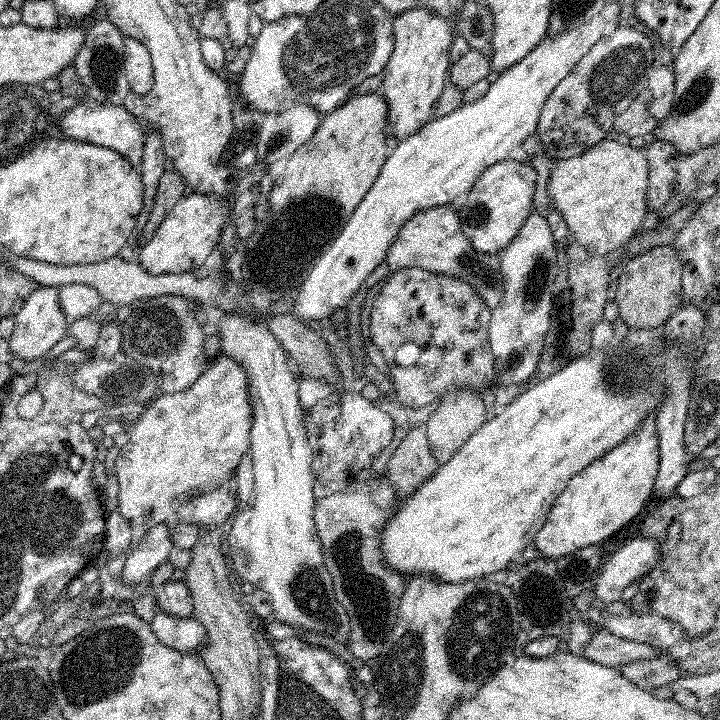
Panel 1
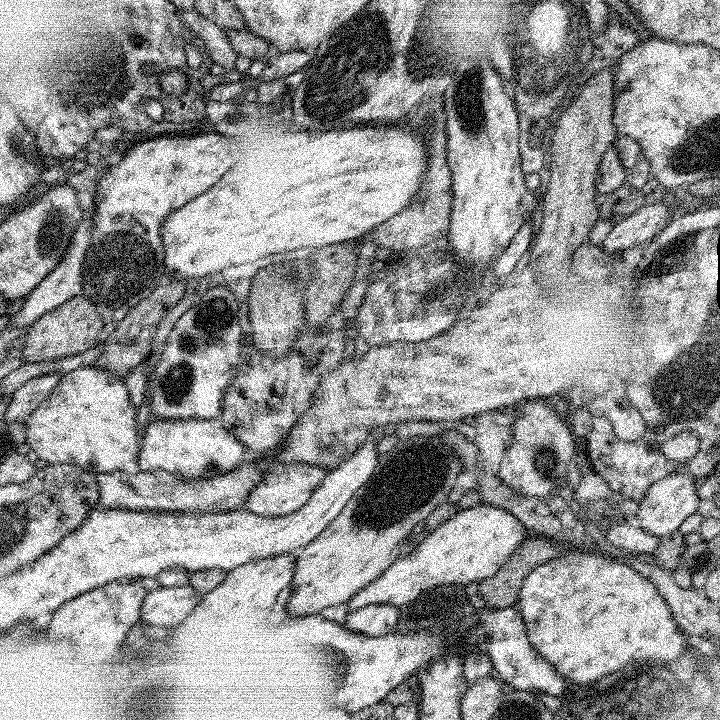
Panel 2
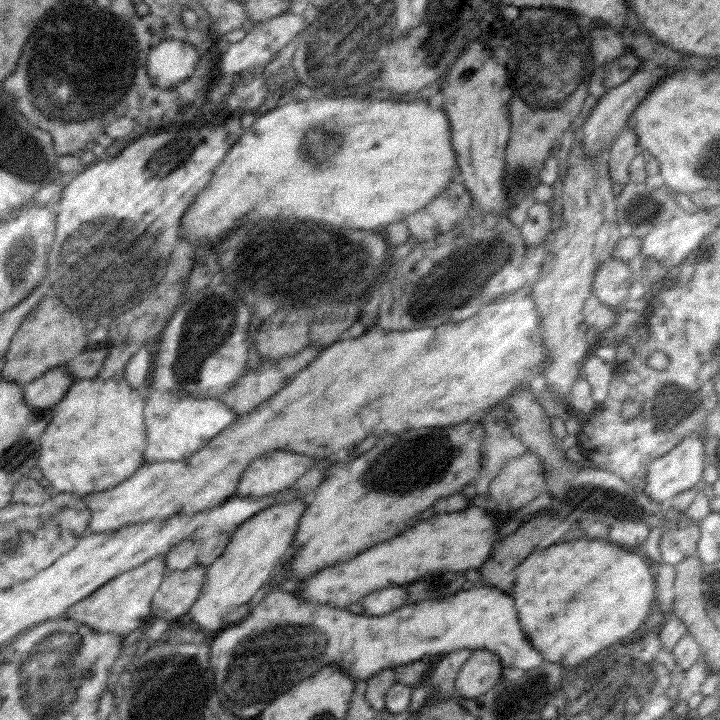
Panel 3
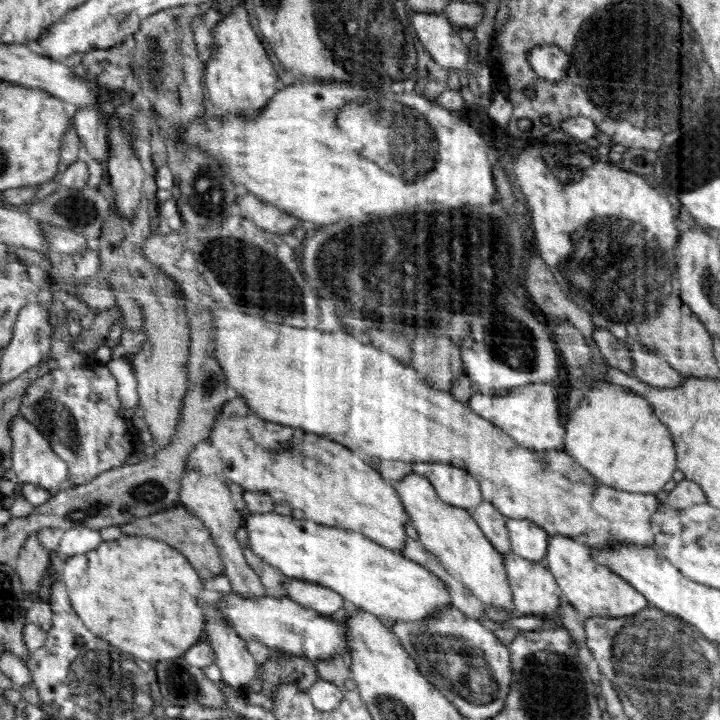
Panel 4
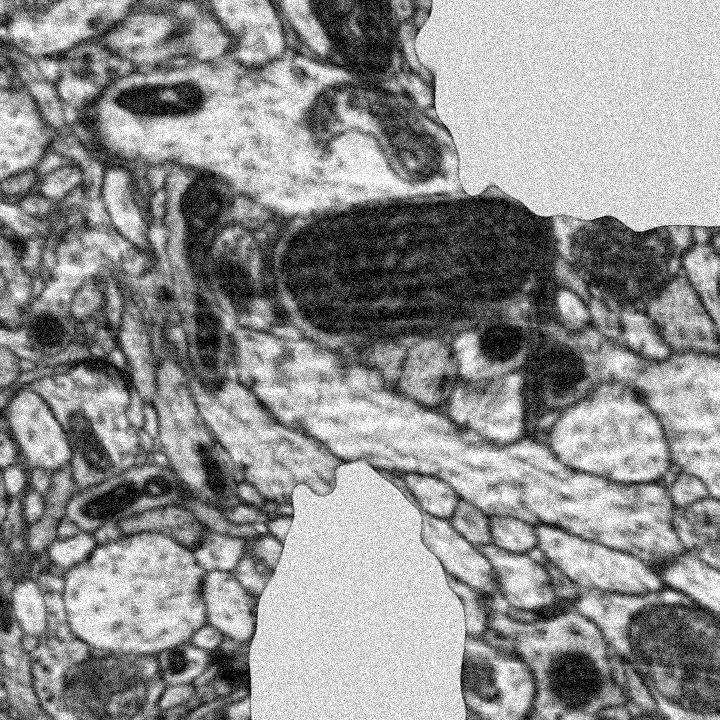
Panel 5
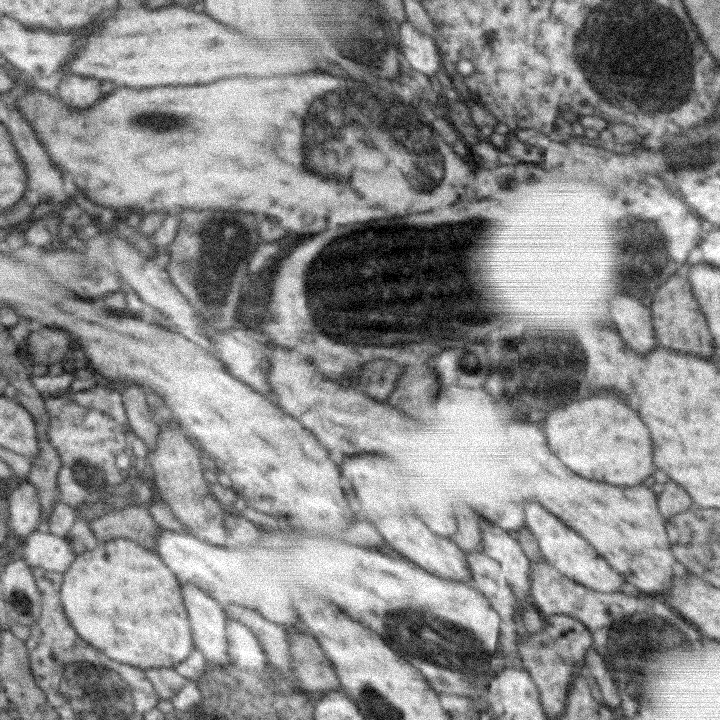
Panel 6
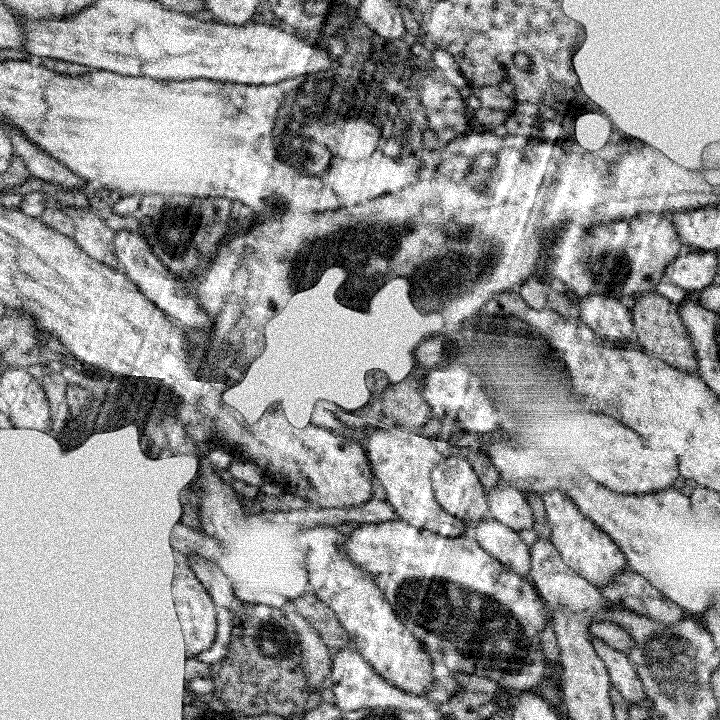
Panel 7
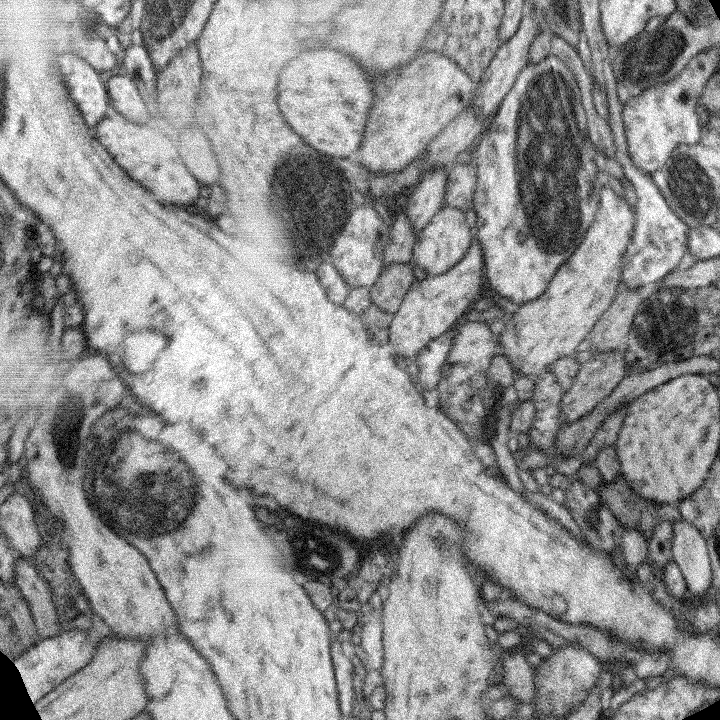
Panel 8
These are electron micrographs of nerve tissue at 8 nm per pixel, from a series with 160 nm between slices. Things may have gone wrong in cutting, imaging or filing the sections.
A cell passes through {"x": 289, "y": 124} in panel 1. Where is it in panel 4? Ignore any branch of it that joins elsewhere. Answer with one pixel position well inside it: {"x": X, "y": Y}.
{"x": 318, "y": 598}

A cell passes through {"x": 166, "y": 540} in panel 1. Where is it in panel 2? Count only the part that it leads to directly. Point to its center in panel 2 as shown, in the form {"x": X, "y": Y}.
{"x": 647, "y": 224}

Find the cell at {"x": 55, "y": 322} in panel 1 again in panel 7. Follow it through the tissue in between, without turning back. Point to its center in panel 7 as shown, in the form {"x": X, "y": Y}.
{"x": 19, "y": 395}

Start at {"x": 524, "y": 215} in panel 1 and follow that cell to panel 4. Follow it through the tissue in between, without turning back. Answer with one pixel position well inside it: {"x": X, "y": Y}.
{"x": 531, "y": 415}

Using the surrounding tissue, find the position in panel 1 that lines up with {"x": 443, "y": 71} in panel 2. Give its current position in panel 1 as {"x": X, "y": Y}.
{"x": 376, "y": 655}

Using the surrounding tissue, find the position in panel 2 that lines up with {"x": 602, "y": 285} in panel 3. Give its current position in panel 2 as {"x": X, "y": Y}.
{"x": 588, "y": 281}

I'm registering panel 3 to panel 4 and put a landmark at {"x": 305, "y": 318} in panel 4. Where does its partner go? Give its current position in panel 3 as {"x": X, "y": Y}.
{"x": 414, "y": 318}

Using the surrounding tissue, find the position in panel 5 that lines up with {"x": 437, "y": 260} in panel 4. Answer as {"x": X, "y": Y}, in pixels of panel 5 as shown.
{"x": 450, "y": 249}

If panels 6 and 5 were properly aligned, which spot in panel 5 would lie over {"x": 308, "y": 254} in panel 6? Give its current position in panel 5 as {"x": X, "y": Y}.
{"x": 281, "y": 238}

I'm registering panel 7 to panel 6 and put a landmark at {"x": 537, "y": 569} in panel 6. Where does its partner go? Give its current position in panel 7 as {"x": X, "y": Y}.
{"x": 555, "y": 576}

